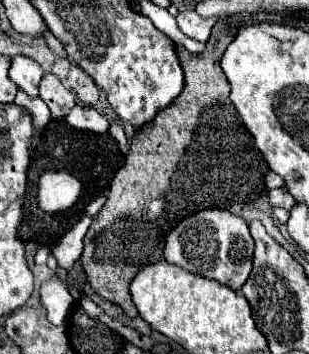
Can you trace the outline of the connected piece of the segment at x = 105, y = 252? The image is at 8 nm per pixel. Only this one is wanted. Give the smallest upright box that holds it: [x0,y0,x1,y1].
[82,20,270,318]

